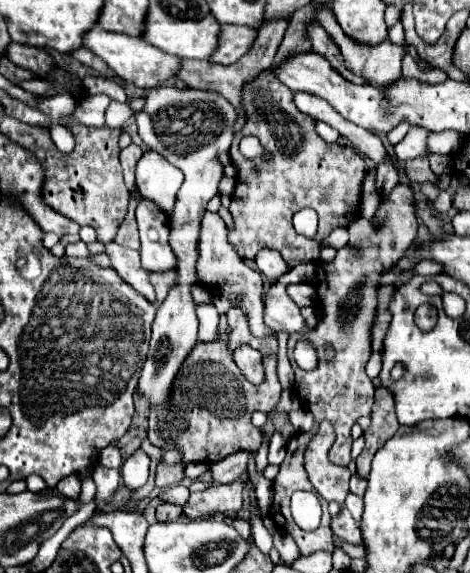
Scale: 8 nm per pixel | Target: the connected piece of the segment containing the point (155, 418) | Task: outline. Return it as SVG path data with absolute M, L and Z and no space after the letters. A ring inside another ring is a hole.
M221 316L221 340L199 342L191 356L185 358L179 374L173 382L171 402L167 406L149 406L149 440L159 448L177 448L181 452L181 464L161 464L155 472L155 486L169 488L179 484L185 474L187 462L217 462L239 450L257 452L261 446L261 430L251 424L251 414L255 410L269 412L281 396L281 384L277 380L275 368L277 358L265 356L263 366L267 370L267 380L253 388L227 388L227 370L239 370L227 350L227 316ZM225 362L227 370L219 370Z

